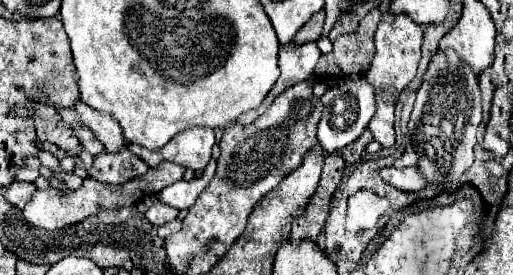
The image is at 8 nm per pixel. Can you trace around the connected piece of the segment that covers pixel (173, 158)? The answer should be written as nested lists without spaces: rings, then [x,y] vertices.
[[[192,128],[180,132],[178,136],[174,136],[174,140],[170,140],[170,144],[166,144],[166,148],[154,152],[138,144],[128,144],[130,152],[142,158],[150,168],[156,168],[160,162],[168,160],[190,170],[206,168],[206,164],[212,158],[212,146],[214,146],[214,130],[210,128]]]

